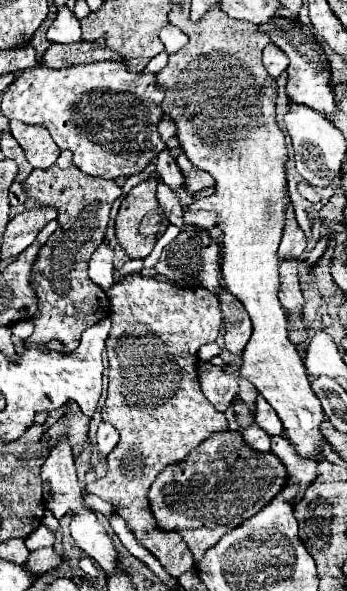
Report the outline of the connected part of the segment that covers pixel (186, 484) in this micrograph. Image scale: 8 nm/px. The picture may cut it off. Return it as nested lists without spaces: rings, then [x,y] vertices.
[[[225,430],[221,434],[211,434],[211,438],[203,440],[199,448],[195,448],[183,462],[165,466],[163,472],[151,484],[149,500],[157,524],[163,530],[179,532],[187,542],[189,550],[193,552],[195,562],[199,562],[203,554],[223,538],[223,534],[241,526],[245,520],[255,516],[263,506],[267,506],[267,502],[271,502],[279,494],[279,490],[283,490],[285,482],[287,482],[285,466],[273,452],[257,452],[247,444],[243,446],[241,432]]]

